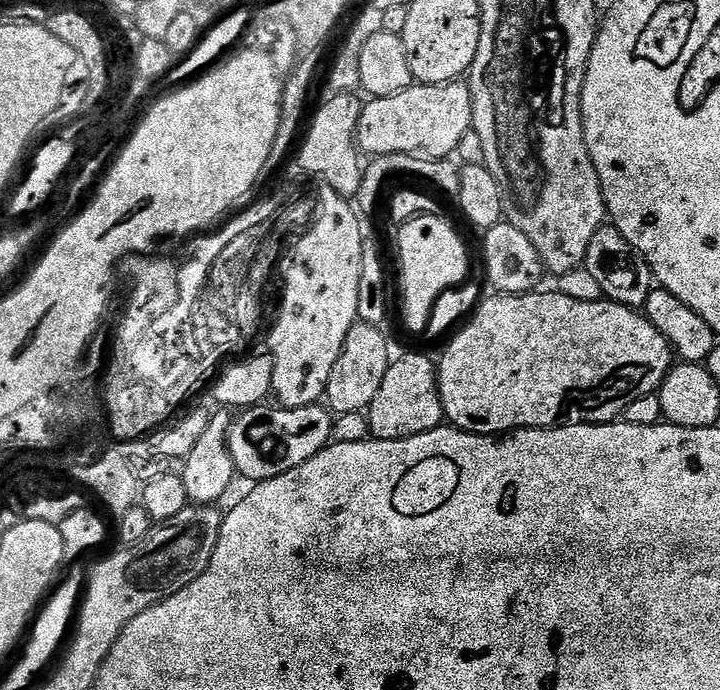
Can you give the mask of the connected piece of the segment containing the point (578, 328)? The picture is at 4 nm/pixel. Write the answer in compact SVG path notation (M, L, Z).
M533 290L523 294L492 294L492 297L481 299L477 309L472 313L469 322L460 328L462 337L460 343L453 345L450 342L444 348L444 357L438 360L438 375L440 377L440 397L442 398L442 406L444 407L444 415L447 423L454 428L460 428L463 432L473 432L479 436L499 436L515 432L518 428L558 428L562 424L610 424L619 421L623 417L626 406L630 406L630 402L634 402L634 398L642 398L643 396L651 396L659 389L660 384L668 376L668 372L674 367L674 353L672 347L666 342L666 338L662 338L662 334L658 334L658 330L644 315L643 311L627 308L621 304L616 304L613 300L601 298L594 302L578 302L578 298L566 298L558 290L552 292L540 292L541 290Z

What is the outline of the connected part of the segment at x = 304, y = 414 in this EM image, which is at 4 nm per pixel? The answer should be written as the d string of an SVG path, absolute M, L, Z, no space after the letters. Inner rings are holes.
M323 403L297 408L268 407L243 409L237 415L240 417L231 421L226 437L237 473L251 482L278 478L278 474L302 466L302 462L314 458L314 454L333 443L334 416Z

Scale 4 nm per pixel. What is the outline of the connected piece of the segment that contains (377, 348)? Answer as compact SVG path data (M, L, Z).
M358 322L346 334L342 354L330 370L330 382L326 393L326 404L336 416L351 412L364 412L374 402L374 394L382 387L382 378L386 378L388 365L394 359L394 352L388 349L388 340L384 337L383 327Z

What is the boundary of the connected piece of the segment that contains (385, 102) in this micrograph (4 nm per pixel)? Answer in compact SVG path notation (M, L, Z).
M467 83L418 84L393 96L369 99L361 107L356 143L369 157L390 154L419 154L431 160L451 157L463 135L472 126L472 95Z

